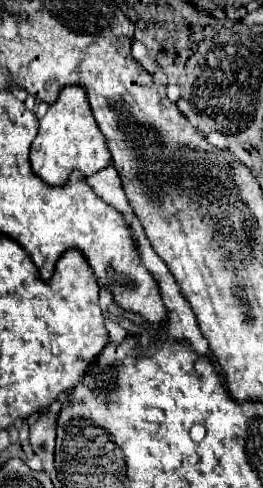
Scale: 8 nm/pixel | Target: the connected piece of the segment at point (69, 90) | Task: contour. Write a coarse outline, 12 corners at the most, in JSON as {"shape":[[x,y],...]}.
{"shape":[[81,86],[39,122],[31,168],[47,184],[109,166]]}

